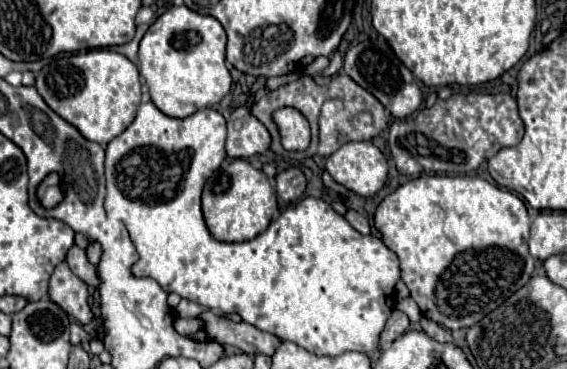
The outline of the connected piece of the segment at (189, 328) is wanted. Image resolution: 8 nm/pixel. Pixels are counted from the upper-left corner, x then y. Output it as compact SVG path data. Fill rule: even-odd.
M176 318L174 320L173 326L174 329L182 335L194 334L204 329L204 323L202 322L202 320L198 318L191 319Z

